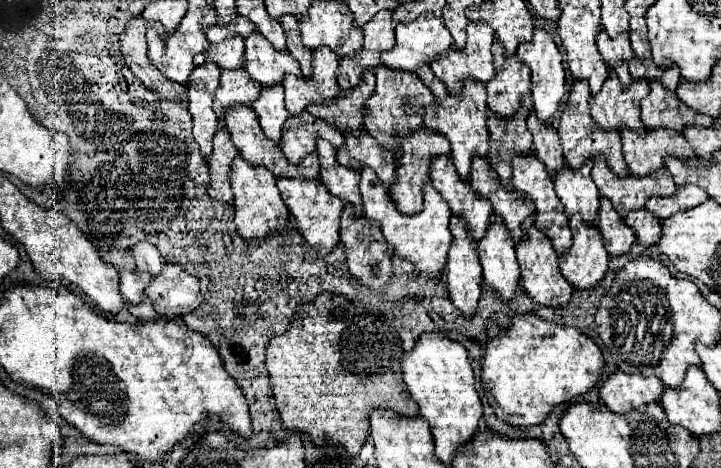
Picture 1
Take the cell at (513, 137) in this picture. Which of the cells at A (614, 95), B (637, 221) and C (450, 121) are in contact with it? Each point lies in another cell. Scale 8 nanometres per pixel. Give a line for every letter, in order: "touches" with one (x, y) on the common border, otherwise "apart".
A: apart
B: apart
C: touches (488, 134)

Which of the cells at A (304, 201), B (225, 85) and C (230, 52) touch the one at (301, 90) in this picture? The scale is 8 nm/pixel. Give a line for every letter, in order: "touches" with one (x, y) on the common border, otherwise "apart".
A: apart
B: apart
C: apart

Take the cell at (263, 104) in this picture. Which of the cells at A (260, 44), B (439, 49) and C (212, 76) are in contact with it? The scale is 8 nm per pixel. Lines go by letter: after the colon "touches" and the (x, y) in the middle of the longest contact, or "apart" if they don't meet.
A: touches (271, 85)
B: apart
C: apart

